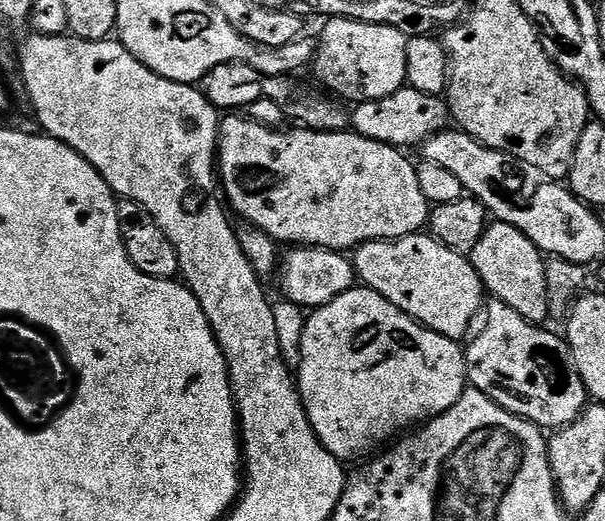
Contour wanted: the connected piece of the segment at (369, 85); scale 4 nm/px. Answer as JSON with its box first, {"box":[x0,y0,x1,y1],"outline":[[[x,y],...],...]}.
{"box":[315,18,407,104],"outline":[[[332,18],[317,38],[319,55],[315,58],[315,74],[332,95],[343,100],[348,98],[351,104],[393,96],[393,92],[404,89],[407,80],[407,39],[397,28]]]}

